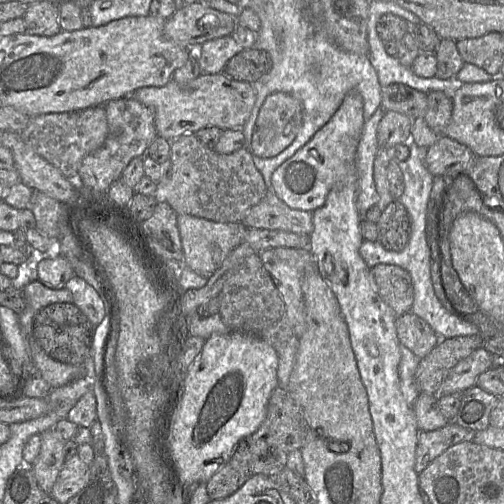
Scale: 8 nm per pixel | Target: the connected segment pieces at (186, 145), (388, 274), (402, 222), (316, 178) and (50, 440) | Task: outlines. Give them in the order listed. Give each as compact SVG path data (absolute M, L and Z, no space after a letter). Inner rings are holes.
M186 134L171 141L171 177L162 186L160 201L167 202L177 214L187 214L215 222L241 222L247 212L266 195L267 186L261 172L253 162L251 151L242 147L231 154L220 154L203 145L195 134Z
M377 264L371 268L378 292L396 317L411 312L414 286L410 273L397 265Z
M399 200L383 204L384 210L376 223L378 241L385 249L400 252L407 246L411 237L411 217Z
M351 90L328 123L274 171L271 188L275 194L292 209L313 212L323 206L331 189L349 173L364 123L363 98Z
M55 425L40 435L40 452L31 464L31 467L39 487L43 491L50 493L66 460L64 456L66 441L55 430Z

